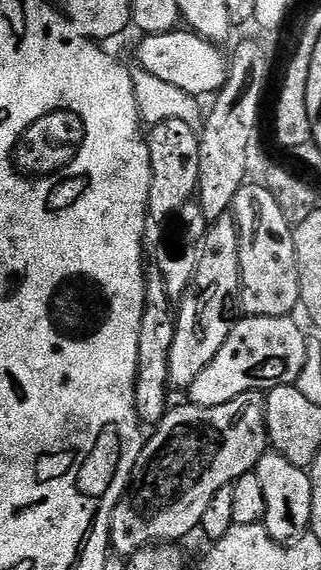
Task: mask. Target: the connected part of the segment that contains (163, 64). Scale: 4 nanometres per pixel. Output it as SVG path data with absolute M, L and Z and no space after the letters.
M193 31L182 32L143 36L138 45L137 64L142 65L144 71L156 75L156 79L164 79L164 83L172 83L180 87L180 91L196 98L205 98L205 93L217 94L227 79L227 54L222 54L215 42L205 41Z

